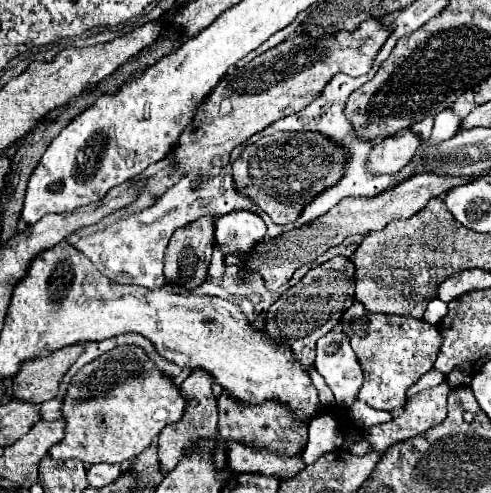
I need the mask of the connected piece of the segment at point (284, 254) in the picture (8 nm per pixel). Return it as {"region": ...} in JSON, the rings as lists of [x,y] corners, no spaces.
{"region":[[[428,172],[428,174],[416,174],[414,178],[396,186],[394,190],[386,190],[374,198],[344,198],[336,208],[332,208],[328,214],[320,216],[318,220],[302,228],[284,232],[274,240],[260,242],[260,246],[256,246],[256,250],[252,250],[248,258],[244,258],[244,266],[260,272],[268,290],[278,290],[292,278],[292,274],[300,266],[314,262],[320,254],[324,254],[332,246],[342,244],[348,236],[356,236],[356,234],[366,236],[370,232],[382,230],[392,220],[408,220],[416,212],[420,212],[428,204],[428,200],[442,198],[446,196],[448,190],[462,184],[470,184],[470,182],[474,182],[474,176],[456,178],[456,176],[440,176],[440,174]]]}

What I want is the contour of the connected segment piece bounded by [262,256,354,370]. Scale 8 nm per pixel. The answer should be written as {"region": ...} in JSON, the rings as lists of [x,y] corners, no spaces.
{"region":[[[336,256],[312,270],[292,288],[288,288],[268,310],[268,322],[262,330],[268,330],[276,342],[288,342],[292,346],[296,358],[304,362],[308,370],[314,364],[316,340],[328,334],[342,318],[344,310],[354,302],[354,264],[350,258]]]}

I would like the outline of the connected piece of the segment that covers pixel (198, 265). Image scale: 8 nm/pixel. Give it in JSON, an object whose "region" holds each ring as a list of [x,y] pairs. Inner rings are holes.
{"region":[[[204,216],[192,222],[192,226],[184,226],[176,230],[176,234],[170,238],[170,244],[166,248],[166,266],[164,266],[164,278],[170,284],[176,284],[180,288],[188,288],[182,292],[192,292],[192,288],[200,286],[206,280],[208,264],[212,258],[212,226],[214,218]]]}

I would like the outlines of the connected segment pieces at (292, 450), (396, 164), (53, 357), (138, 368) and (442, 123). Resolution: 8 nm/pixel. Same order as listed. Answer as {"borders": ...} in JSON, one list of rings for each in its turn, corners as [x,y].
{"borders":[[[[222,392],[218,400],[220,414],[220,440],[228,438],[244,438],[244,442],[256,442],[256,446],[268,446],[268,450],[276,454],[298,454],[308,440],[306,426],[300,422],[292,422],[292,414],[284,410],[284,406],[276,406],[276,402],[262,402],[260,406],[252,406],[252,410],[240,410],[240,406],[232,406],[228,402],[228,394]]],[[[404,128],[394,136],[384,138],[370,152],[370,162],[368,162],[370,170],[382,172],[382,174],[400,172],[414,158],[420,142],[422,142],[420,134],[412,132],[410,128]]],[[[72,344],[66,346],[64,350],[56,350],[56,354],[50,354],[48,358],[36,358],[32,362],[24,362],[20,374],[16,374],[16,378],[12,380],[16,398],[36,404],[56,398],[64,374],[82,352],[84,346]]],[[[118,346],[94,362],[86,364],[80,374],[72,380],[66,402],[62,406],[64,420],[66,420],[66,436],[62,442],[52,446],[50,456],[56,460],[76,458],[88,466],[108,462],[108,464],[122,464],[134,456],[138,456],[144,448],[158,438],[160,430],[168,424],[174,424],[182,418],[184,398],[180,398],[180,390],[170,382],[158,368],[154,366],[148,356],[134,346]]],[[[446,108],[444,112],[440,112],[440,114],[436,116],[434,128],[432,128],[432,134],[430,134],[428,142],[430,142],[430,144],[442,144],[444,140],[452,138],[452,136],[456,134],[460,122],[462,122],[462,120],[460,120],[450,108]]]]}

